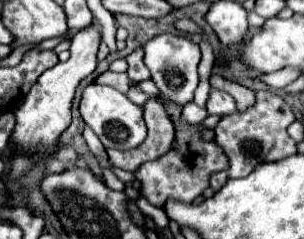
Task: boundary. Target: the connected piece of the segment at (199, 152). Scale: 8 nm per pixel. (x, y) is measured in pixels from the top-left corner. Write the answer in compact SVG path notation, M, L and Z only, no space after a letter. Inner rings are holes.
M166 109L166 113L170 115L174 127L176 127L176 137L178 137L178 149L176 151L168 151L164 157L160 157L160 161L150 161L148 165L142 165L134 175L136 179L142 183L142 195L154 205L164 209L168 199L174 201L182 201L182 203L192 203L206 187L208 187L208 179L212 173L228 169L228 159L222 153L220 147L214 145L214 141L204 143L200 139L200 129L202 127L210 127L214 129L216 123L222 119L220 115L208 115L206 121L198 127L190 127L184 125L180 121L180 109Z

